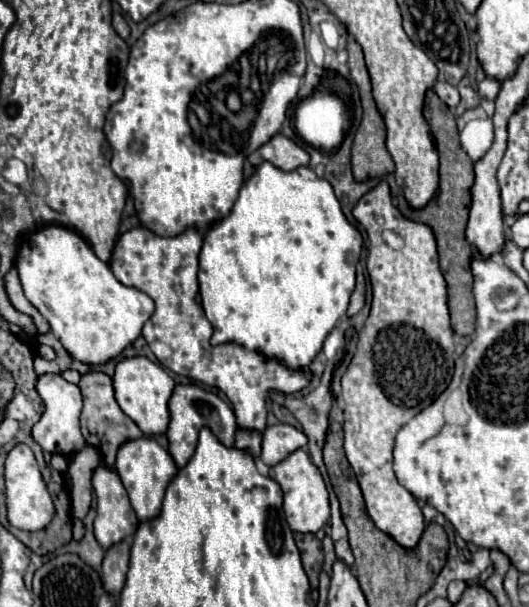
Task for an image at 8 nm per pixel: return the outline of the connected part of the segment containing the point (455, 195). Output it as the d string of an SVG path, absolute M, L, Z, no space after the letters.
M427 91L425 97L425 119L431 125L431 133L437 141L437 151L441 155L441 187L439 195L435 199L437 207L425 207L421 211L417 209L405 209L403 213L419 223L425 223L433 229L437 247L439 247L439 261L441 261L441 271L447 281L449 289L449 311L451 311L451 327L457 335L473 335L475 329L475 301L473 301L473 279L471 279L471 259L473 259L473 249L465 241L465 225L467 225L467 213L469 207L463 207L469 197L467 193L473 187L473 161L467 157L467 153L459 145L459 131L455 125L455 117L449 113L449 107L435 95L435 91Z

